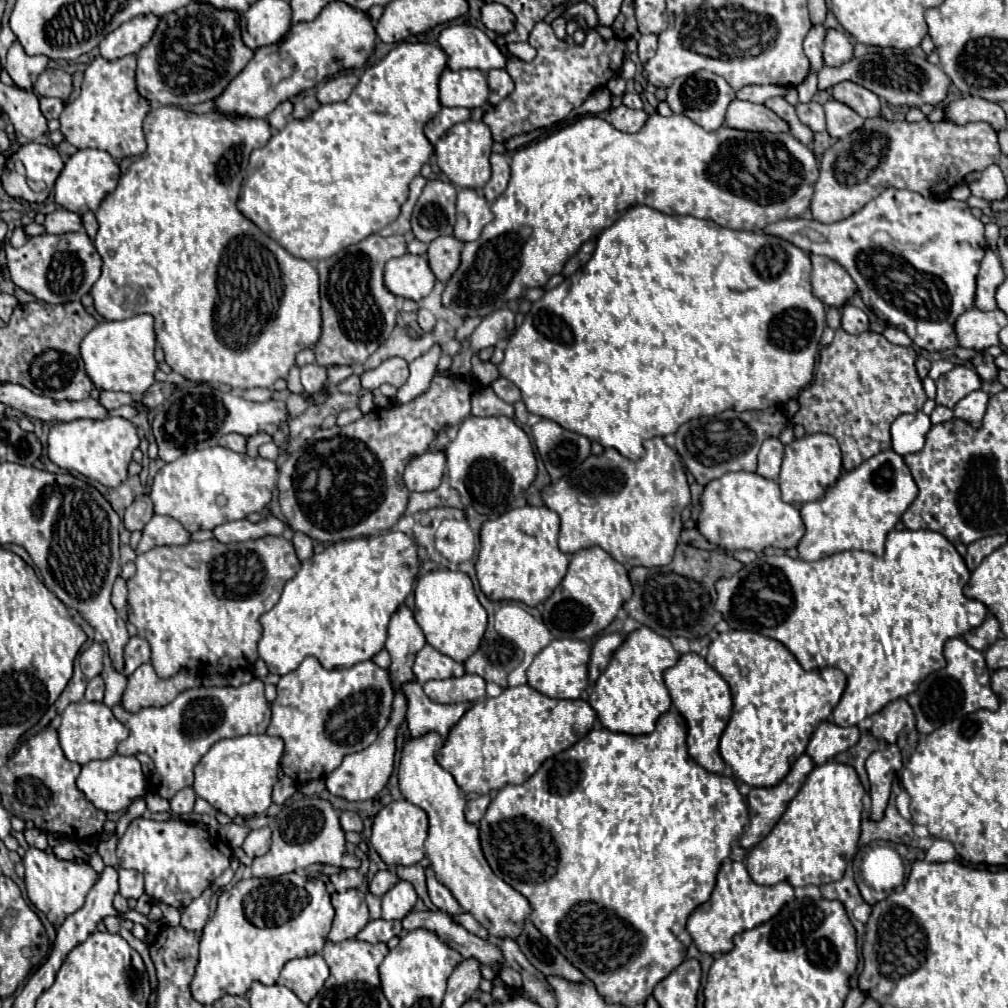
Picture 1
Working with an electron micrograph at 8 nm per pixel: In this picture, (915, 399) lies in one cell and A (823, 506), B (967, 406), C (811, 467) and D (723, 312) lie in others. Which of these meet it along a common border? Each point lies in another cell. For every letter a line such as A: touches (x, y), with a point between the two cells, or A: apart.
A: touches (868, 458)
B: apart
C: touches (836, 440)
D: touches (813, 372)

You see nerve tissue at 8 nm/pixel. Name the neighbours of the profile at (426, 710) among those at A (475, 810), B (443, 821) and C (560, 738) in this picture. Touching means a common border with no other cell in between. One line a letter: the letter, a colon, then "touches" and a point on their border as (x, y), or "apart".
A: apart
B: touches (425, 734)
C: touches (456, 724)

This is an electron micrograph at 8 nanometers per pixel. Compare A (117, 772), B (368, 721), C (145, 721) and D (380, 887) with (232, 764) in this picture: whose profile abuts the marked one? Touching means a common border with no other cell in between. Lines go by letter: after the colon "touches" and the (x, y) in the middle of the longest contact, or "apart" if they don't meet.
A: apart
B: touches (283, 743)
C: touches (217, 742)
D: apart

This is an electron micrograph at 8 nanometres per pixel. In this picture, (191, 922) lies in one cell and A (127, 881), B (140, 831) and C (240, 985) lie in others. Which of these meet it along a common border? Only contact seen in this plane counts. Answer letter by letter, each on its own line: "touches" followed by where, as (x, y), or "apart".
A: apart
B: touches (195, 898)
C: touches (204, 925)

